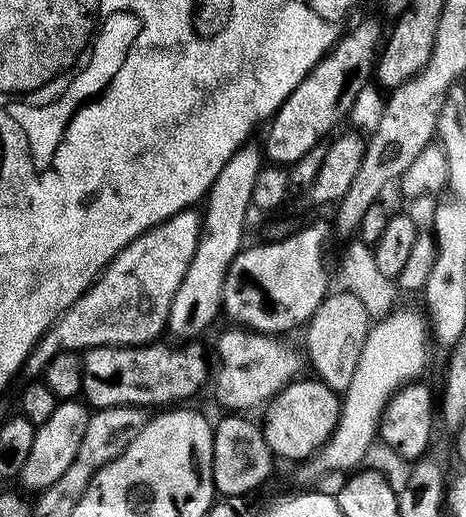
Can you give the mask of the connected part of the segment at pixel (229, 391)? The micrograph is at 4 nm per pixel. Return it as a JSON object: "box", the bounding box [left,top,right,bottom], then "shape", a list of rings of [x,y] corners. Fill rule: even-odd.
{"box":[214,326,301,410],"shape":[[[228,326],[221,334],[216,344],[216,356],[214,352],[215,363],[216,360],[220,363],[214,368],[214,384],[216,380],[216,396],[228,407],[225,409],[248,410],[244,408],[252,408],[260,399],[275,396],[285,384],[301,375],[301,353],[280,340],[283,339],[239,326]]]}

